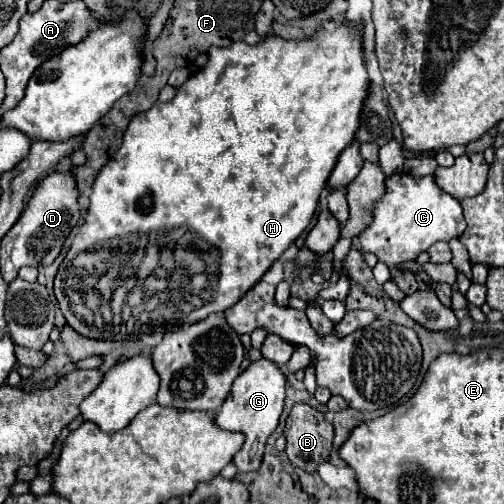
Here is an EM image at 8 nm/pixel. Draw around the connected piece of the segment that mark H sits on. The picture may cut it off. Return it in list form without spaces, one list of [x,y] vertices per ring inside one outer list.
[[[348,19],[336,23],[332,31],[320,27],[304,39],[282,39],[280,35],[268,35],[258,45],[248,45],[242,41],[232,43],[230,47],[210,47],[208,63],[198,73],[190,75],[182,87],[178,87],[170,105],[156,103],[152,109],[132,119],[124,133],[122,147],[116,151],[112,161],[108,161],[104,169],[100,169],[90,193],[86,221],[78,229],[72,247],[54,279],[54,293],[68,325],[90,339],[134,341],[140,335],[172,331],[182,325],[196,323],[210,313],[222,313],[238,303],[238,299],[264,277],[272,263],[280,259],[280,255],[308,227],[314,217],[320,193],[330,173],[334,171],[340,153],[354,141],[356,131],[360,129],[360,113],[370,89],[364,55],[364,27],[362,23],[354,23]]]

